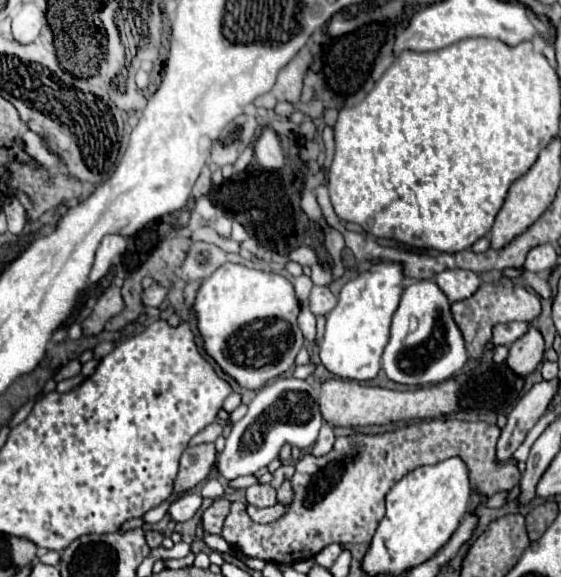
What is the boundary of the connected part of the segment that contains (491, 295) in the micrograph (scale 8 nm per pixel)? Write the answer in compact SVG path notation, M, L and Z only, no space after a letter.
M483 284L471 298L453 302L451 312L453 312L455 324L459 326L459 330L463 334L469 358L481 360L485 346L493 340L493 328L497 324L507 324L507 322L515 322L515 320L535 320L541 314L541 302L533 292L529 292L523 286L507 288L507 286Z

